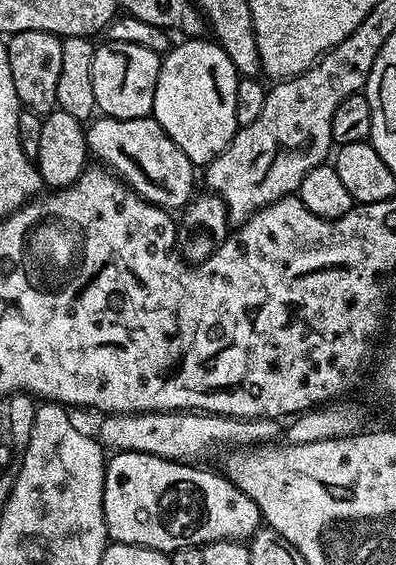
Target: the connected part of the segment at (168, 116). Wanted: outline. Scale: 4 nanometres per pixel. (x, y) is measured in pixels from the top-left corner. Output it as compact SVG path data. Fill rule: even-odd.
M186 37L181 41L161 56L152 118L180 145L190 163L205 165L224 153L239 129L236 85L240 76L220 44L206 37Z

